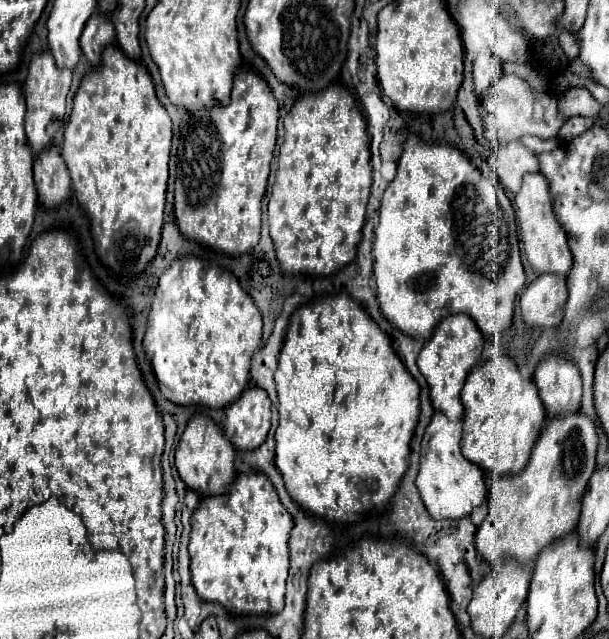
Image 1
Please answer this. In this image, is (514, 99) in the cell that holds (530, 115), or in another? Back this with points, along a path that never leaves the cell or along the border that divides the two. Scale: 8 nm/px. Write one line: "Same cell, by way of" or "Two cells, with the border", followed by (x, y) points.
Same cell, by way of (525, 105)

